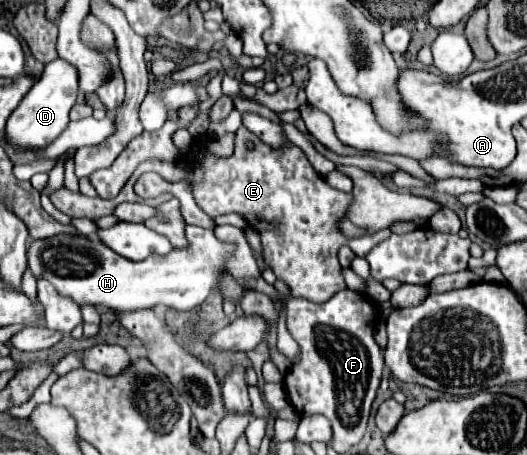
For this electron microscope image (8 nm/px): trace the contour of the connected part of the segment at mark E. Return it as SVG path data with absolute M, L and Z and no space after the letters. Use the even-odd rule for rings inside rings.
M242 129L236 133L234 153L230 157L218 157L210 153L212 141L214 139L210 135L200 135L192 139L190 151L176 161L148 159L140 163L116 199L86 197L80 191L72 193L66 187L60 187L50 195L50 201L56 209L70 217L100 219L104 215L112 215L116 205L122 201L148 205L160 205L168 201L168 193L156 199L142 199L134 193L136 179L146 171L156 171L166 181L188 179L192 185L192 195L204 213L208 213L212 219L228 213L238 213L254 231L260 233L264 261L274 271L276 279L288 285L294 297L322 303L344 289L346 283L336 257L338 249L342 247L342 233L338 229L338 223L342 219L342 191L330 187L324 177L314 171L304 151L290 141L284 143L280 151L276 151L274 147L268 147L268 143L260 143L252 131ZM248 139L256 145L252 151L248 151L244 145Z

